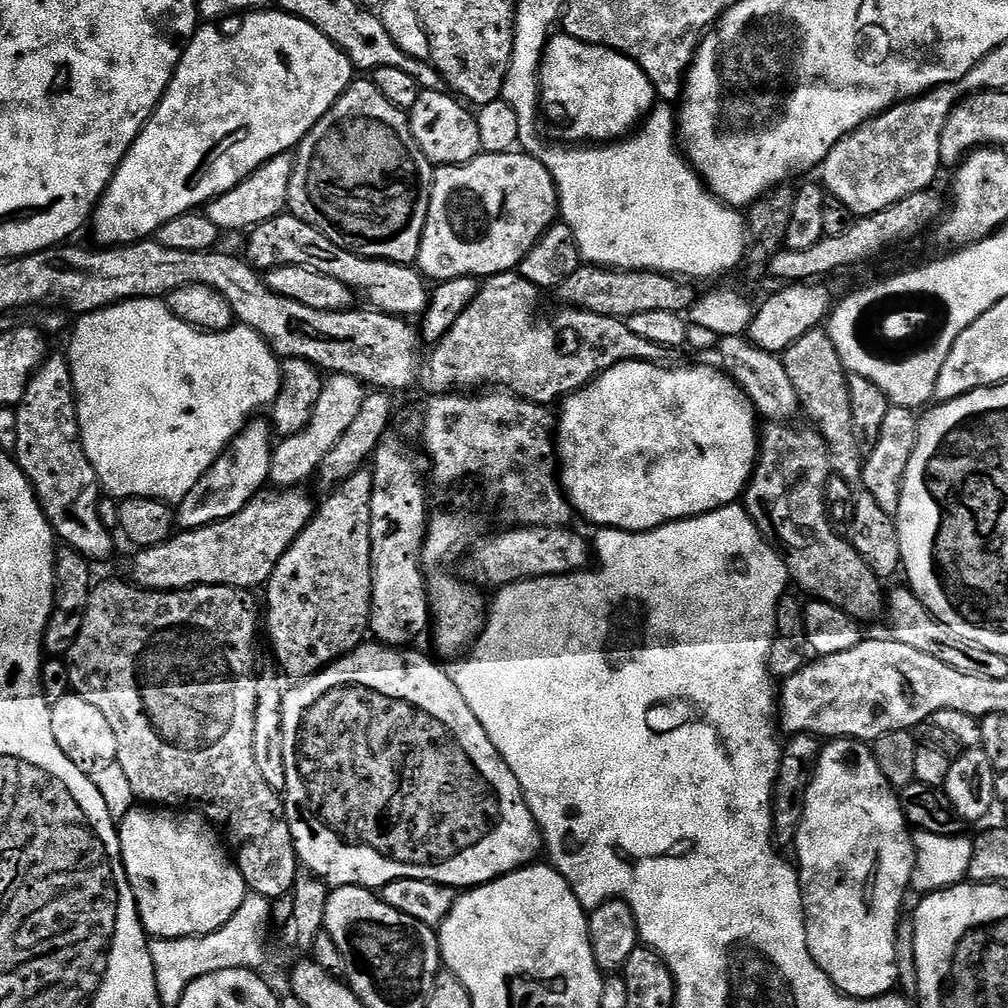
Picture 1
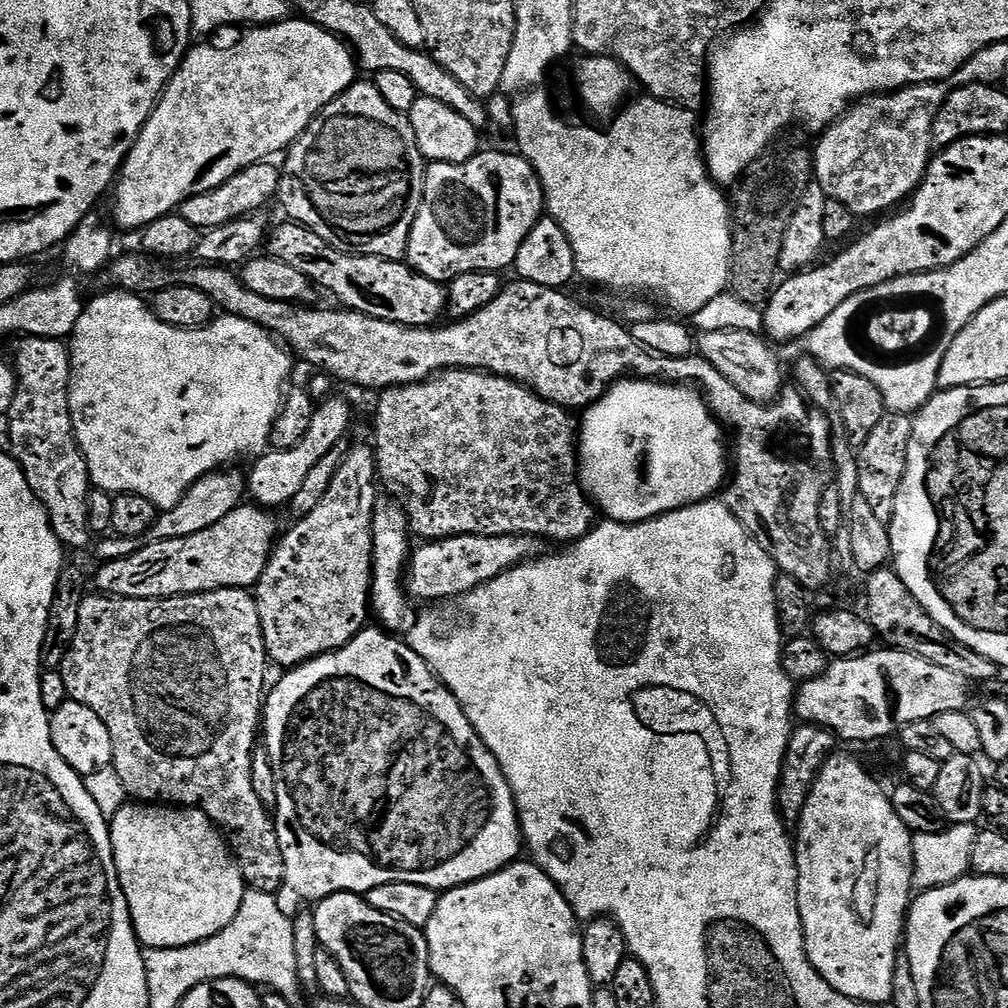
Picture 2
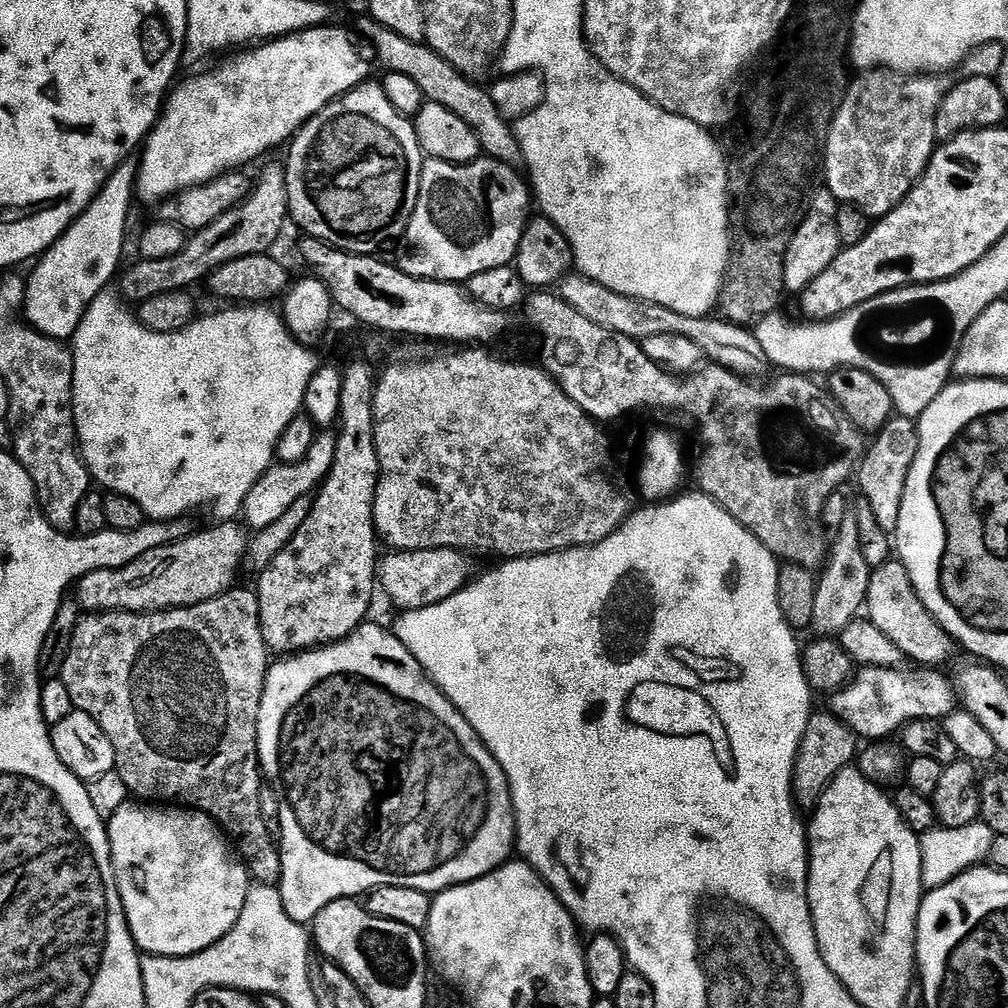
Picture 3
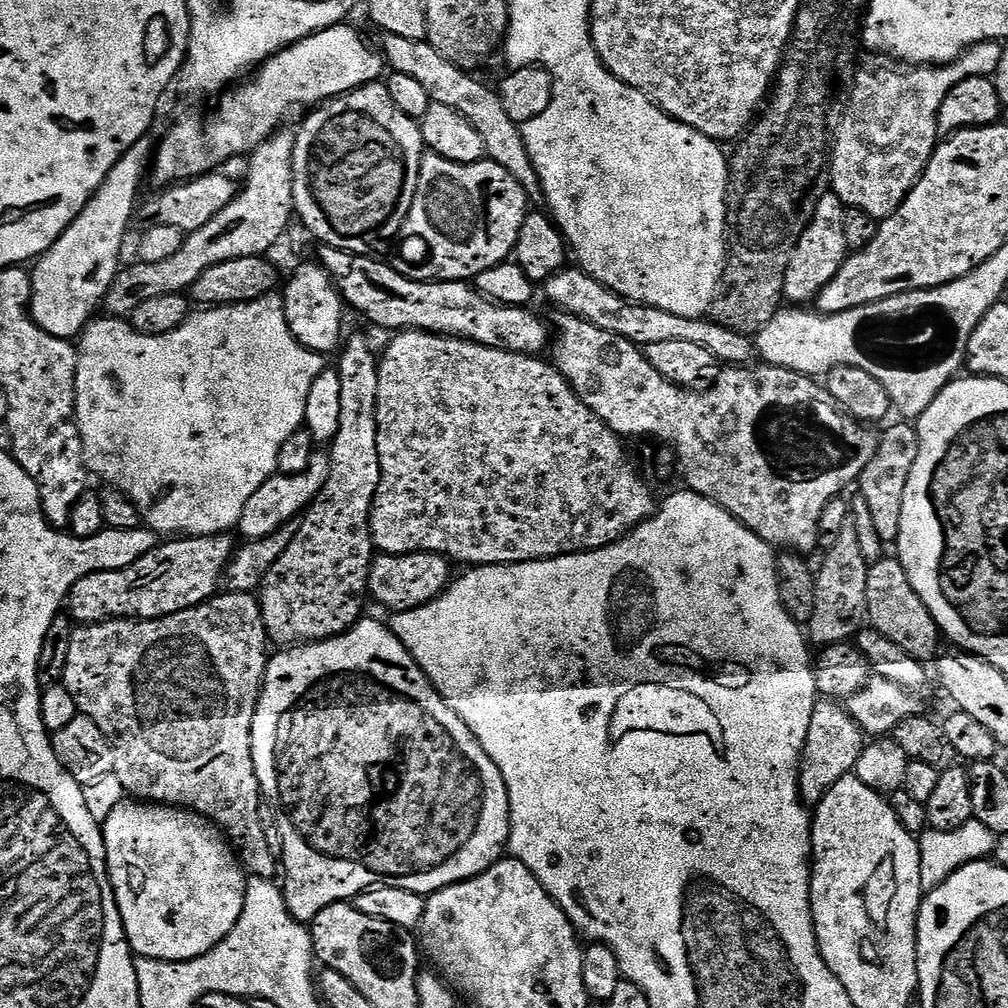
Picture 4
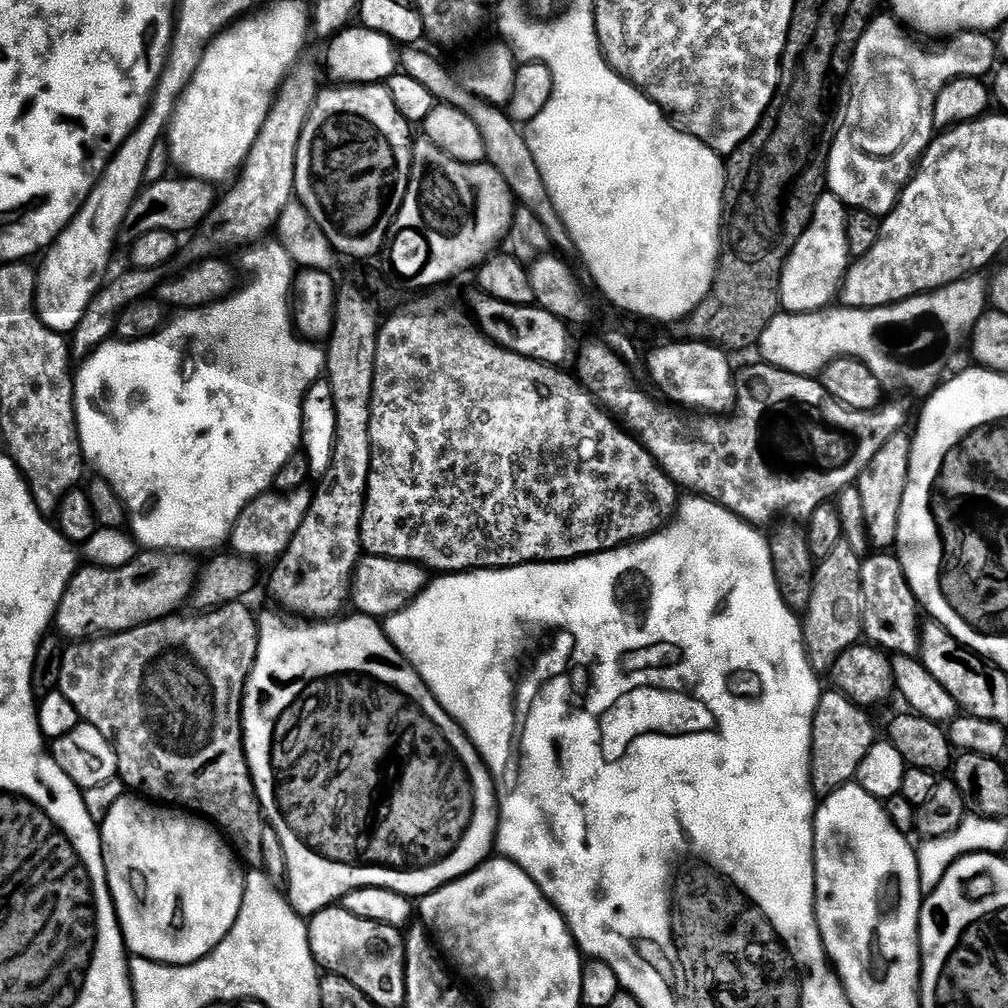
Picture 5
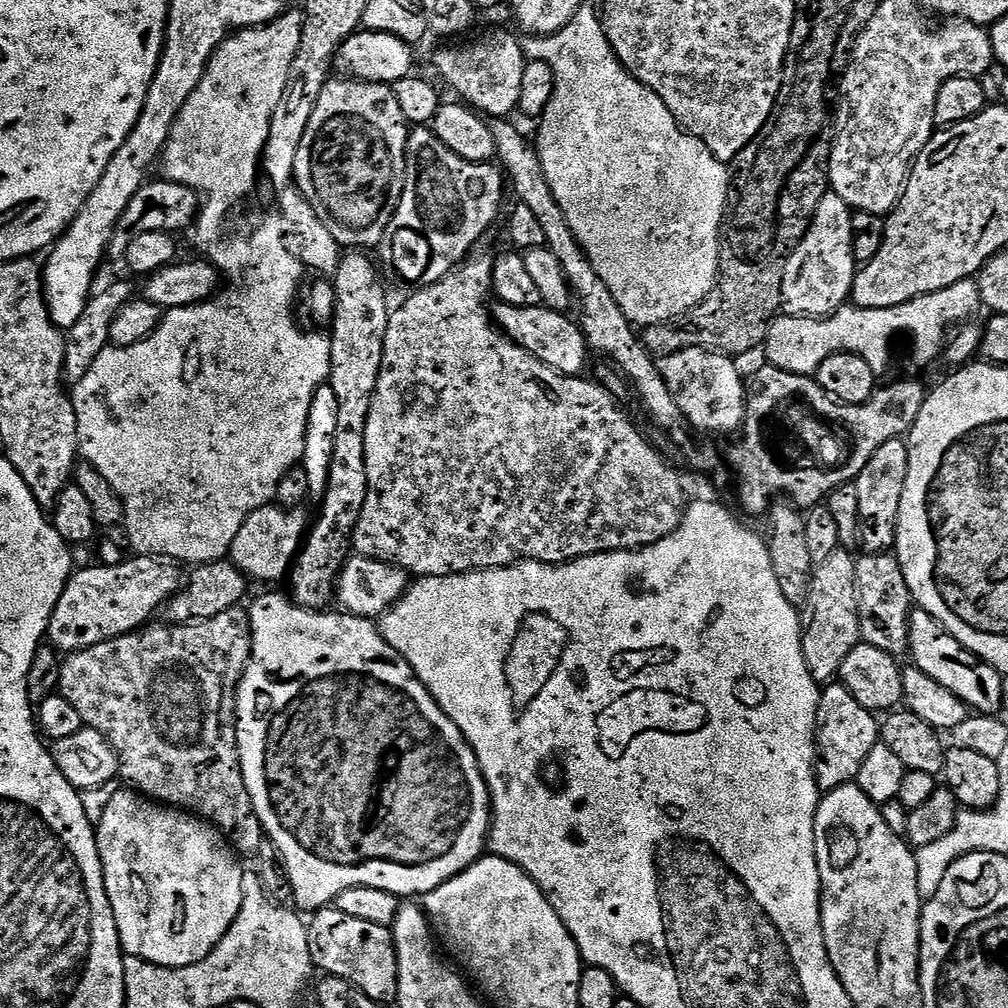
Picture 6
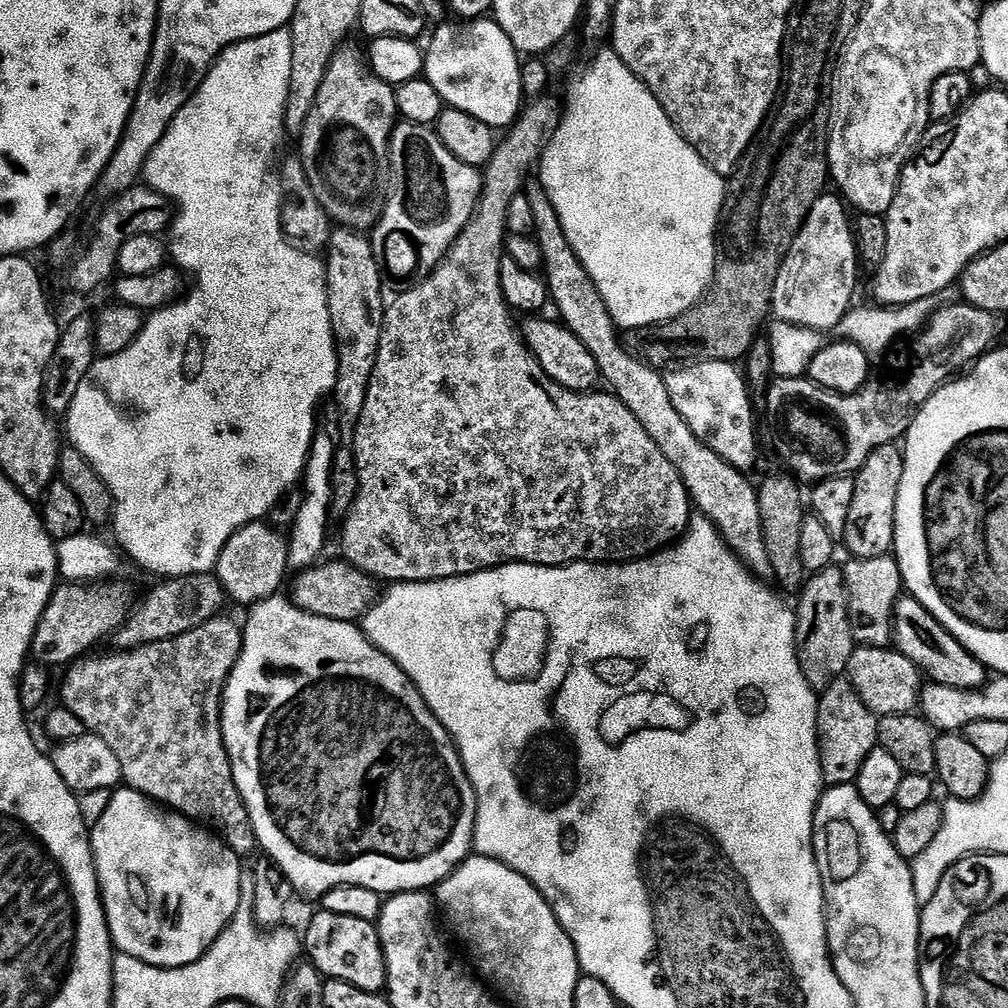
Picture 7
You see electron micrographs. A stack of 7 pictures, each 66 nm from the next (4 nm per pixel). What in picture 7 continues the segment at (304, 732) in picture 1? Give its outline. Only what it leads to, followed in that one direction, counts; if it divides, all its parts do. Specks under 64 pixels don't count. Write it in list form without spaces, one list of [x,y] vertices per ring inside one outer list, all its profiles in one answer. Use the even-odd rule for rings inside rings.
[[[277,594],[265,600],[259,600],[258,603],[251,605],[247,609],[247,612],[248,621],[243,621],[242,624],[244,648],[240,652],[238,662],[230,674],[228,685],[224,688],[224,710],[220,713],[220,728],[224,731],[224,745],[228,750],[228,757],[232,760],[234,782],[238,786],[238,790],[244,799],[246,810],[250,814],[250,822],[254,826],[257,845],[261,849],[265,848],[268,851],[269,858],[267,859],[280,870],[283,879],[291,883],[293,889],[299,895],[301,892],[304,896],[323,898],[327,892],[343,884],[362,886],[366,890],[374,890],[381,894],[435,889],[441,880],[451,876],[468,859],[470,853],[473,851],[474,841],[476,839],[476,791],[466,774],[464,759],[460,756],[460,751],[457,750],[456,741],[453,740],[452,735],[445,730],[442,722],[438,722],[436,715],[429,710],[427,702],[422,698],[420,691],[416,689],[416,683],[386,653],[378,650],[378,646],[374,646],[374,642],[364,633],[363,627],[359,623],[335,621],[334,618],[320,617],[314,613],[308,613],[306,610],[300,609],[287,595],[284,597],[284,594]]]

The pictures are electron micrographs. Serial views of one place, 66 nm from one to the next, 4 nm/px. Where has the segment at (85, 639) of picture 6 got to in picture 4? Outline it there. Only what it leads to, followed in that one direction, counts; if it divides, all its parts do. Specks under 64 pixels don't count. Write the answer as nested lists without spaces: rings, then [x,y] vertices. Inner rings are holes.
[[[228,534],[172,538],[169,544],[157,543],[150,554],[122,570],[86,574],[68,593],[67,611],[77,625],[83,626],[117,618],[157,620],[205,604],[221,587],[224,567],[234,551],[232,538]]]

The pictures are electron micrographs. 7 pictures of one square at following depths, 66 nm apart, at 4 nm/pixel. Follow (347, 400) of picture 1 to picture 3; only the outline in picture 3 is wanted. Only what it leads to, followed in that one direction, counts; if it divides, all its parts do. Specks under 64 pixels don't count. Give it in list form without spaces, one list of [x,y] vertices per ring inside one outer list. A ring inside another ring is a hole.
[[[320,434],[317,435],[316,441],[310,446],[306,456],[298,462],[293,464],[273,463],[272,467],[265,472],[264,477],[250,490],[250,494],[246,494],[242,516],[247,527],[259,530],[270,526],[270,522],[278,522],[278,518],[282,518],[282,514],[286,514],[286,510],[290,510],[290,506],[294,506],[294,502],[298,502],[298,498],[315,493],[331,470],[335,453],[336,436]]]

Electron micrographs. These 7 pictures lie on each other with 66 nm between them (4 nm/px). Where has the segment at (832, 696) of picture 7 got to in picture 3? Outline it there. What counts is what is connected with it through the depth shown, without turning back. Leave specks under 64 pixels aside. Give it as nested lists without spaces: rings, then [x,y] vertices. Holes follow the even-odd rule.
[[[813,711],[812,717],[806,722],[806,734],[802,734],[800,749],[794,762],[792,775],[792,798],[797,809],[815,809],[817,802],[828,788],[828,783],[849,767],[857,759],[858,737],[852,729],[847,728],[831,711]]]

